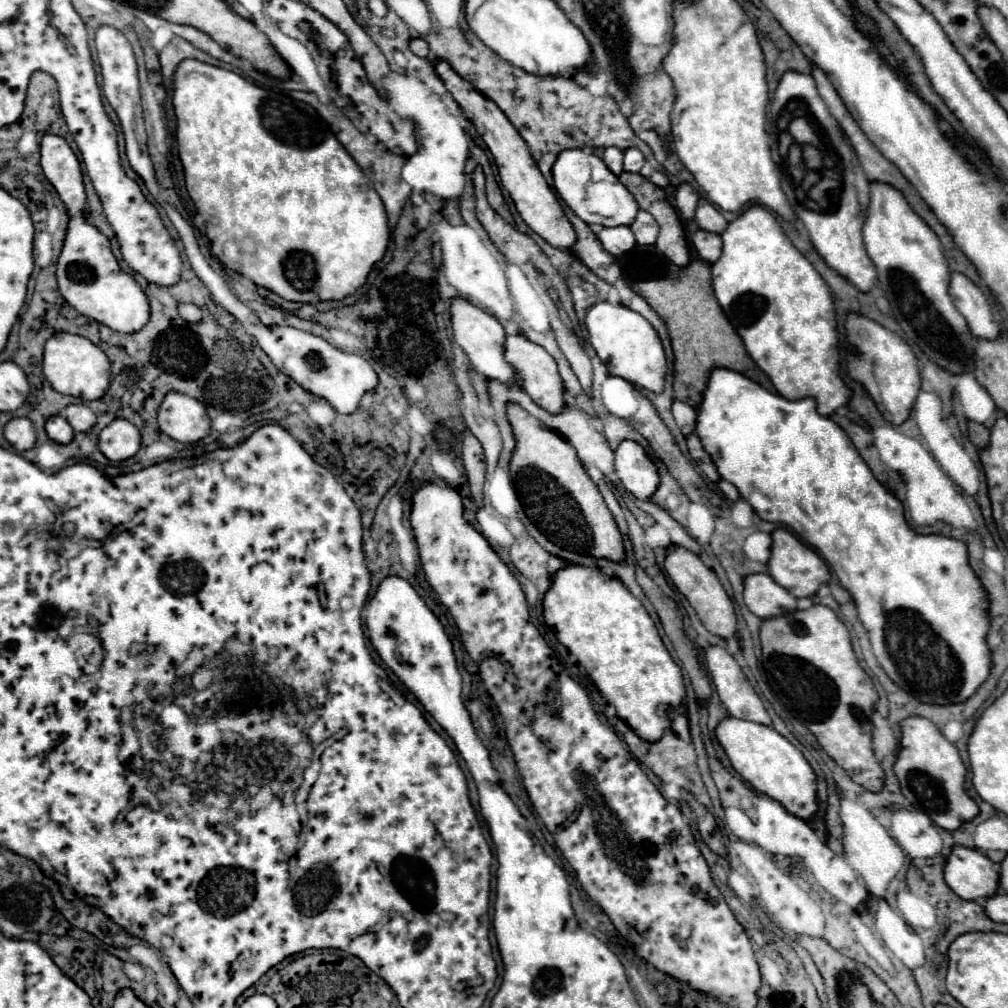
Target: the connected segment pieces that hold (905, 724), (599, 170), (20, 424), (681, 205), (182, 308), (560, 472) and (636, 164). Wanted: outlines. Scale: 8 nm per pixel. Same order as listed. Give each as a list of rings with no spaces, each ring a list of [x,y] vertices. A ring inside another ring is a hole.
[[[908,716],[900,722],[900,750],[894,762],[894,774],[900,782],[902,794],[914,808],[924,810],[934,824],[956,830],[962,822],[972,820],[978,814],[976,802],[964,792],[966,768],[952,742],[948,742],[940,730],[922,716]]]
[[[580,148],[562,150],[552,166],[552,178],[554,178],[554,188],[556,188],[558,196],[586,224],[630,226],[634,222],[634,216],[638,212],[636,200],[626,190],[626,186],[620,184],[618,176],[614,176],[598,156],[586,154]]]
[[[12,418],[6,426],[4,426],[4,436],[6,440],[20,452],[30,450],[36,442],[36,432],[34,432],[34,424],[28,422],[28,418]]]
[[[680,184],[676,190],[676,206],[682,220],[692,220],[698,206],[698,192],[688,184]]]
[[[194,304],[179,305],[178,313],[186,322],[196,323],[202,318],[202,311]]]
[[[514,402],[506,404],[506,416],[516,438],[510,460],[510,474],[514,488],[522,496],[520,502],[524,506],[524,512],[532,520],[532,524],[550,542],[566,550],[620,562],[624,548],[618,526],[610,510],[606,508],[596,484],[582,468],[576,450],[560,434],[544,428],[540,420],[530,416]]]
[[[638,148],[624,150],[624,170],[628,170],[628,172],[640,172],[642,164],[644,164],[644,156],[642,156],[642,152]]]

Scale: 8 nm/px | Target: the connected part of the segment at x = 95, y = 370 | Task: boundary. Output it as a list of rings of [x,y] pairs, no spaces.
[[[66,332],[54,334],[44,346],[42,372],[56,392],[82,398],[84,402],[100,398],[100,394],[104,394],[104,390],[108,388],[108,358],[96,344],[92,344],[84,336]]]

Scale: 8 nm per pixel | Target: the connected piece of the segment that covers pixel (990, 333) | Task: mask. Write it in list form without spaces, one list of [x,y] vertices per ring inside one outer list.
[[[952,272],[950,294],[952,294],[954,306],[966,318],[966,322],[976,338],[998,340],[1002,336],[1002,326],[994,318],[988,296],[984,294],[984,290],[978,284],[974,284],[964,274]]]

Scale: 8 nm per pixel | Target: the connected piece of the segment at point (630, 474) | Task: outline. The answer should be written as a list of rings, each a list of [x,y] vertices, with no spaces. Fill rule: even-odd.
[[[622,442],[616,450],[616,476],[640,500],[648,500],[658,486],[658,470],[636,442]]]

